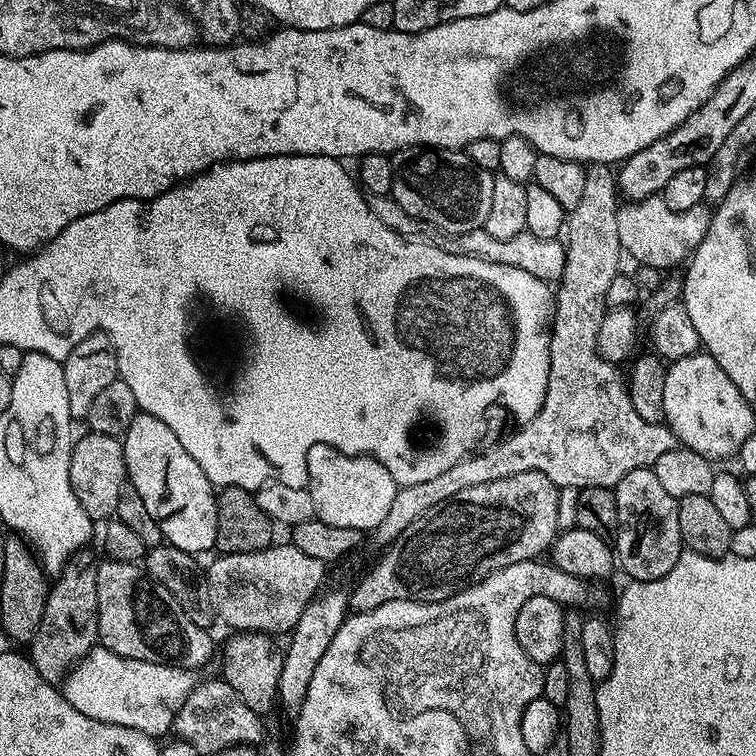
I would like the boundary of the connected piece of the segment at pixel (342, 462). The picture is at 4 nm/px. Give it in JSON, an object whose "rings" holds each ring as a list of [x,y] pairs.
{"rings":[[[328,444],[310,446],[306,458],[308,493],[314,498],[316,519],[326,526],[346,526],[350,530],[371,533],[390,514],[398,485],[390,478],[390,470],[373,456],[351,456]]]}

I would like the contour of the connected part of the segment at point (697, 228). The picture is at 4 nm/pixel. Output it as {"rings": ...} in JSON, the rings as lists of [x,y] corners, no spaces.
{"rings":[[[663,195],[651,196],[645,200],[624,202],[618,207],[618,238],[620,247],[625,253],[628,252],[640,264],[648,268],[672,268],[675,264],[683,265],[691,257],[692,253],[706,238],[706,230],[712,221],[712,212],[704,204],[694,206],[690,210],[675,212],[666,206]]]}

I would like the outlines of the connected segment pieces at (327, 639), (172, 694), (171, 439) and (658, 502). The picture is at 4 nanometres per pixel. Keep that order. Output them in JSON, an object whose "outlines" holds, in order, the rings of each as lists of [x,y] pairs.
{"outlines":[[[[329,587],[321,591],[302,610],[302,618],[298,618],[295,628],[290,633],[288,648],[284,652],[284,665],[282,666],[282,678],[278,678],[278,701],[279,711],[284,711],[289,718],[300,715],[302,706],[306,702],[306,694],[310,690],[310,682],[314,678],[314,670],[318,670],[318,662],[322,662],[322,654],[326,654],[326,649],[330,647],[330,642],[334,642],[334,634],[344,624],[349,615],[348,607],[349,593],[340,588]]],[[[103,646],[91,648],[72,671],[62,681],[62,691],[66,702],[86,714],[86,718],[94,718],[98,722],[110,722],[114,726],[124,726],[153,738],[167,737],[172,732],[172,722],[178,710],[186,702],[190,690],[195,688],[198,677],[195,671],[178,668],[175,664],[155,664],[142,662],[134,658],[122,658]]],[[[140,412],[130,422],[122,437],[124,445],[124,465],[128,471],[126,480],[138,490],[146,510],[158,522],[161,537],[167,543],[178,546],[193,554],[212,552],[218,534],[218,514],[216,513],[217,489],[202,474],[202,466],[186,454],[182,442],[174,435],[174,430],[166,422],[150,414]]],[[[639,468],[630,470],[626,478],[622,478],[615,486],[616,496],[616,527],[614,529],[614,556],[624,567],[624,572],[628,575],[629,581],[633,580],[657,580],[670,570],[674,570],[674,562],[678,562],[680,553],[685,551],[682,542],[682,534],[678,530],[678,506],[677,497],[671,496],[662,487],[662,482],[658,482],[658,474],[654,474],[651,468]]]]}

